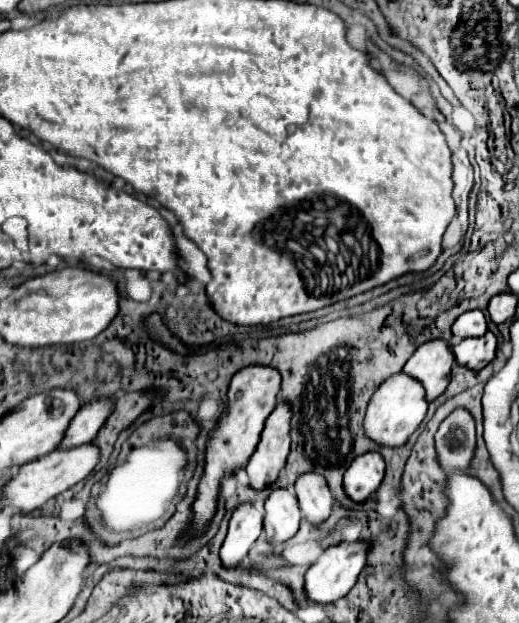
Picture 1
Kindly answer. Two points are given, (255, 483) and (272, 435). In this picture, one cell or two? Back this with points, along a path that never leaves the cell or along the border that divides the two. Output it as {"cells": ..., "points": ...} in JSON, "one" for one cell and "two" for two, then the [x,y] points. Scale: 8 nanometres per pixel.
{"cells":"one","points":[[267,458]]}

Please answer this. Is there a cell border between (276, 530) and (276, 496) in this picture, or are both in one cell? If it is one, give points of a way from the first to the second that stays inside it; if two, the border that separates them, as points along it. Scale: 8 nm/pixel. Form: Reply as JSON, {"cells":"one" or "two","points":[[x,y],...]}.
{"cells":"one","points":[[278,514]]}

